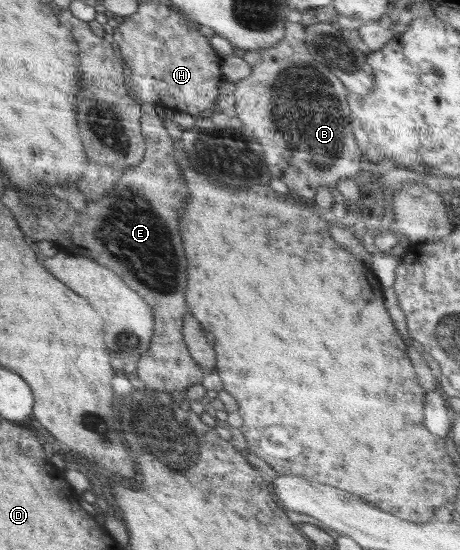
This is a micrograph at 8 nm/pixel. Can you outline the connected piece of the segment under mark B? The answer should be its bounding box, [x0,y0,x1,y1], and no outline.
[231,18,364,199]

